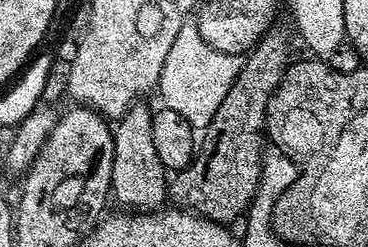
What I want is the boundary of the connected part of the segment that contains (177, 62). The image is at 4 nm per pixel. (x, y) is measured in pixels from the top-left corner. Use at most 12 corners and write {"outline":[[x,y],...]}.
{"outline":[[195,23],[178,31],[157,85],[163,108],[207,128],[240,74]]}

